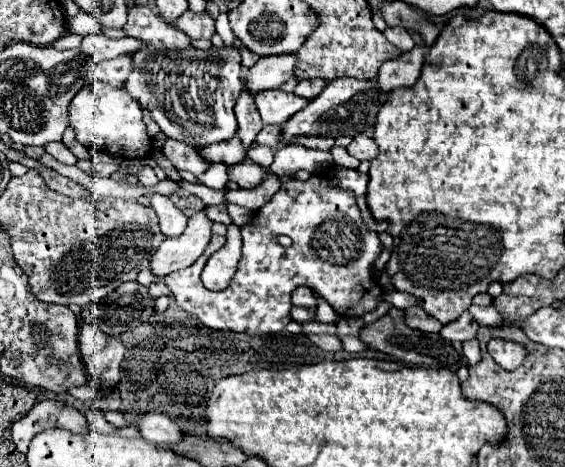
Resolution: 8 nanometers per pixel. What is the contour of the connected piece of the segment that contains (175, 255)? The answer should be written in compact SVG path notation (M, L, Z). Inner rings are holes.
M205 210L193 214L181 236L163 240L151 260L151 270L157 276L167 276L175 270L191 266L205 252L211 240L211 226L213 222Z

